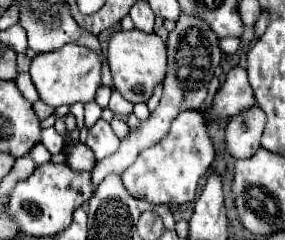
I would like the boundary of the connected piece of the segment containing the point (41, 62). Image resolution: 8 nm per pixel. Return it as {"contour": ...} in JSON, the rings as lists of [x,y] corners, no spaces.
{"contour":[[[69,43],[57,51],[35,55],[31,59],[29,75],[31,75],[31,81],[33,81],[41,101],[51,107],[71,105],[77,101],[89,103],[89,101],[93,101],[95,91],[101,85],[101,57],[97,57],[97,53],[89,51],[87,47]]]}

